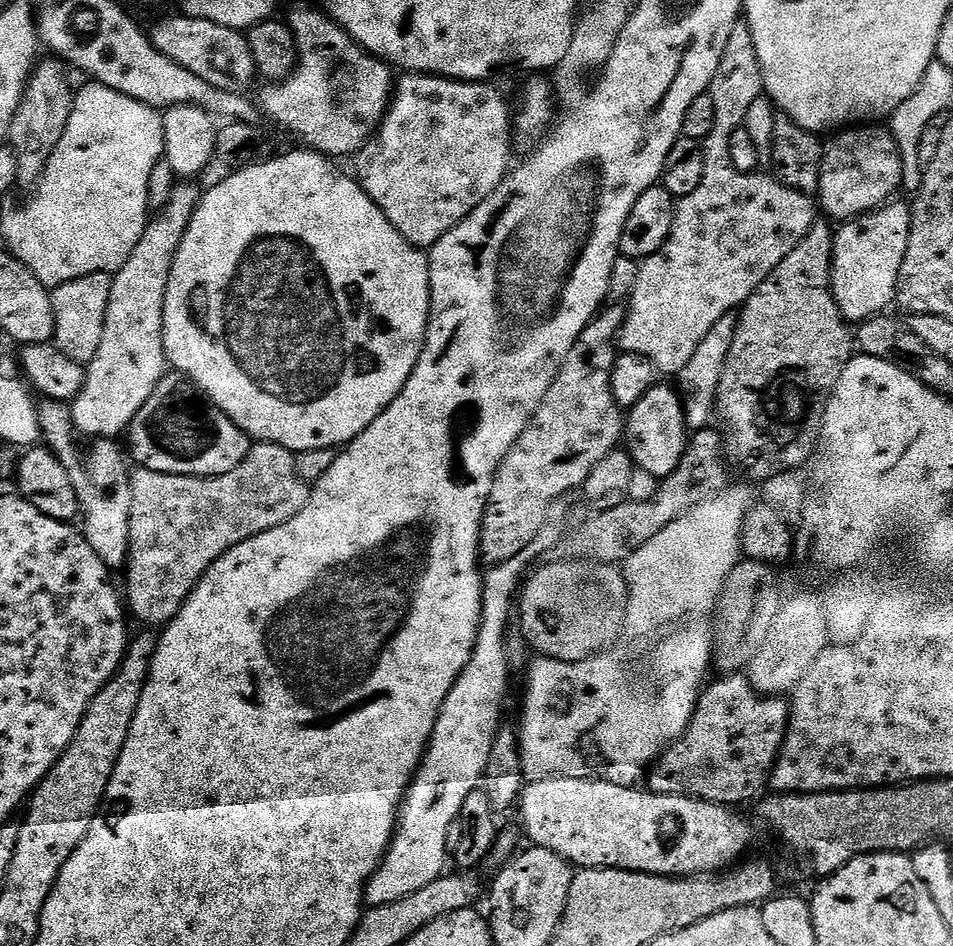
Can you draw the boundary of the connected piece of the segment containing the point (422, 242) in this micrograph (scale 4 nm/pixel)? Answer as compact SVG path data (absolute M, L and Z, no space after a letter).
M409 72L401 77L395 81L392 103L384 121L354 157L354 176L406 242L418 249L430 250L508 175L508 159L514 156L510 104L492 82L451 80L449 76L430 76L427 72Z

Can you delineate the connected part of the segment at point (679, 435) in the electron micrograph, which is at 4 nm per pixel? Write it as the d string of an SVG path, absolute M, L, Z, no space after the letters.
M657 383L644 393L636 405L626 412L626 451L636 467L663 478L678 466L688 447L690 429L684 422L684 407L680 405L680 393L675 387Z

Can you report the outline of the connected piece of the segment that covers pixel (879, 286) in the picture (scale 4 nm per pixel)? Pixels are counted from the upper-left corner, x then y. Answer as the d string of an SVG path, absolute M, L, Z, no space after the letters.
M896 198L872 212L857 216L855 220L841 223L835 229L832 293L845 320L859 326L870 318L887 313L888 307L893 307L898 270L902 270L902 258L906 258L911 225L911 207Z

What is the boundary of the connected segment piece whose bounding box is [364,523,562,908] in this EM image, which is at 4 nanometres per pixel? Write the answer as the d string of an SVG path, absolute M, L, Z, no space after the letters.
M546 523L542 530L538 530L530 546L514 554L514 558L506 558L506 562L491 565L483 573L482 618L472 661L464 667L450 694L446 694L446 702L438 714L432 740L424 751L416 779L408 787L404 802L400 805L396 830L392 833L388 851L384 853L384 863L368 879L368 887L364 890L364 902L368 908L398 902L398 898L407 898L409 894L422 890L422 886L430 886L430 882L445 875L446 834L450 824L459 820L466 794L481 787L490 750L494 746L497 729L502 724L500 707L508 696L510 673L506 637L510 632L508 619L514 616L514 601L526 573L535 565L535 558L554 546L561 535L561 529Z

